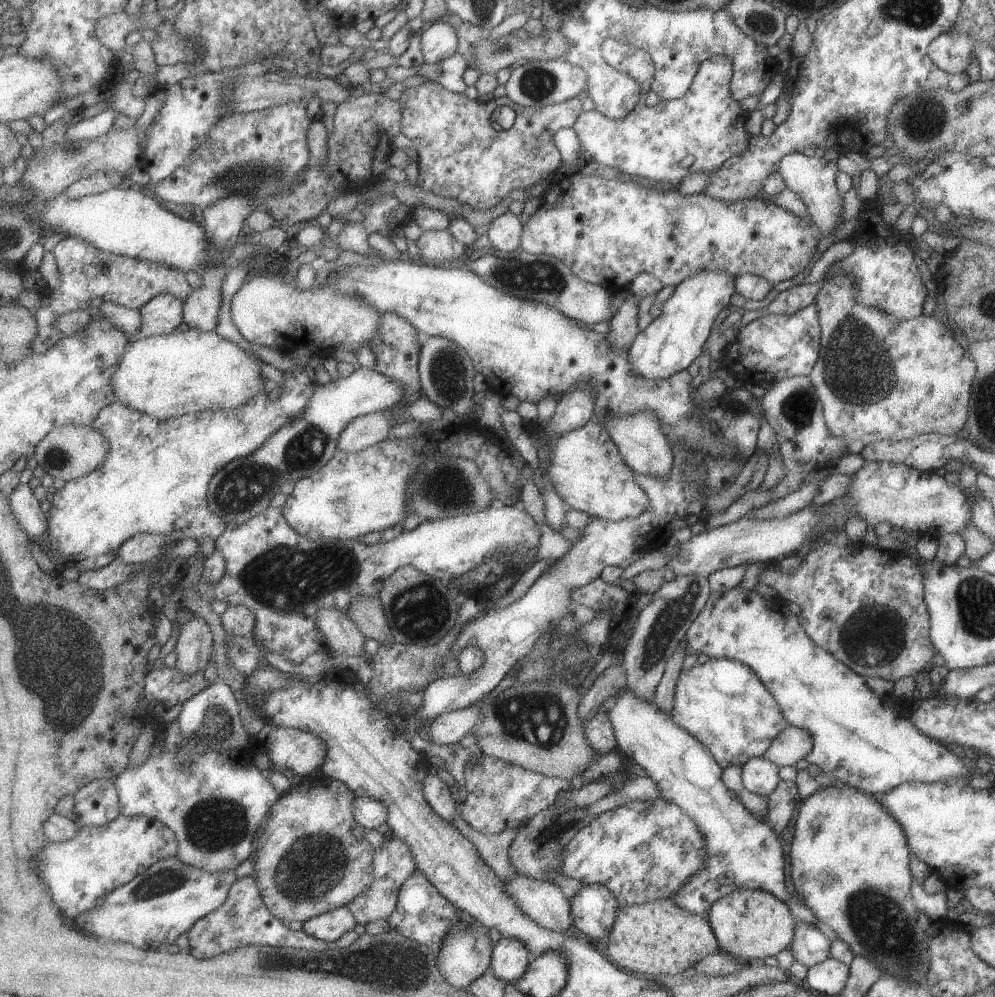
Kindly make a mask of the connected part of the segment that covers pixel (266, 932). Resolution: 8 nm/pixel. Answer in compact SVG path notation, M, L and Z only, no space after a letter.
M251 876L234 883L229 899L220 908L199 920L196 926L188 933L188 936L190 938L189 951L194 953L194 956L199 959L211 959L252 945L294 947L295 949L308 949L309 951L331 951L351 947L361 937L361 934L354 930L345 934L339 941L332 942L310 936L305 929L301 931L291 929L266 904L258 876Z

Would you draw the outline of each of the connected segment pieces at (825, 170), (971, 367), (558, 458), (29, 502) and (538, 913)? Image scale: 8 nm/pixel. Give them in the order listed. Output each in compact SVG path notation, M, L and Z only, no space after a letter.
M790 153L779 164L779 173L785 180L785 186L800 196L806 206L808 218L818 226L822 239L832 236L836 226L840 226L842 222L843 195L835 183L837 172L837 164L825 156L806 157L802 153Z
M844 275L826 277L822 282L821 289L818 291L815 300L819 308L819 324L821 329L819 357L809 377L818 395L819 402L822 403L823 417L825 418L830 434L833 437L844 440L846 443L860 441L865 445L869 445L875 441L910 440L924 433L960 435L967 423L971 390L977 368L968 351L964 350L956 339L953 338L953 333L949 327L944 323L940 323L933 315L926 316L922 313L920 316L911 319L900 320L895 319L892 315L879 308L865 305L856 300L857 294L854 283Z
M596 420L560 435L553 440L547 476L553 480L561 497L590 516L611 521L636 518L649 507L649 495L636 481L616 442Z
M20 483L11 494L14 510L19 516L22 526L31 534L35 542L47 546L47 532L49 531L49 518L47 512L42 510L41 500L36 498L32 486L28 483Z
M516 875L505 882L505 889L517 900L524 912L543 927L565 933L566 930L570 930L572 924L575 924L573 902L558 883L541 881L528 875Z

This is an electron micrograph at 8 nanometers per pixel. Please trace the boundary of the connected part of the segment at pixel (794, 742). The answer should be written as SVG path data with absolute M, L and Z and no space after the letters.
M788 725L764 753L776 766L795 765L810 752L813 747L812 737L804 729Z

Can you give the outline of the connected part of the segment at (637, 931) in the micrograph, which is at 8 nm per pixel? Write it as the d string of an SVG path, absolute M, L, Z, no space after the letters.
M658 899L641 905L622 905L618 911L613 930L609 934L608 953L611 961L614 960L620 968L631 973L638 972L651 978L654 975L677 975L686 968L694 967L702 958L721 952L722 948L707 917L691 913L679 907L672 899Z

